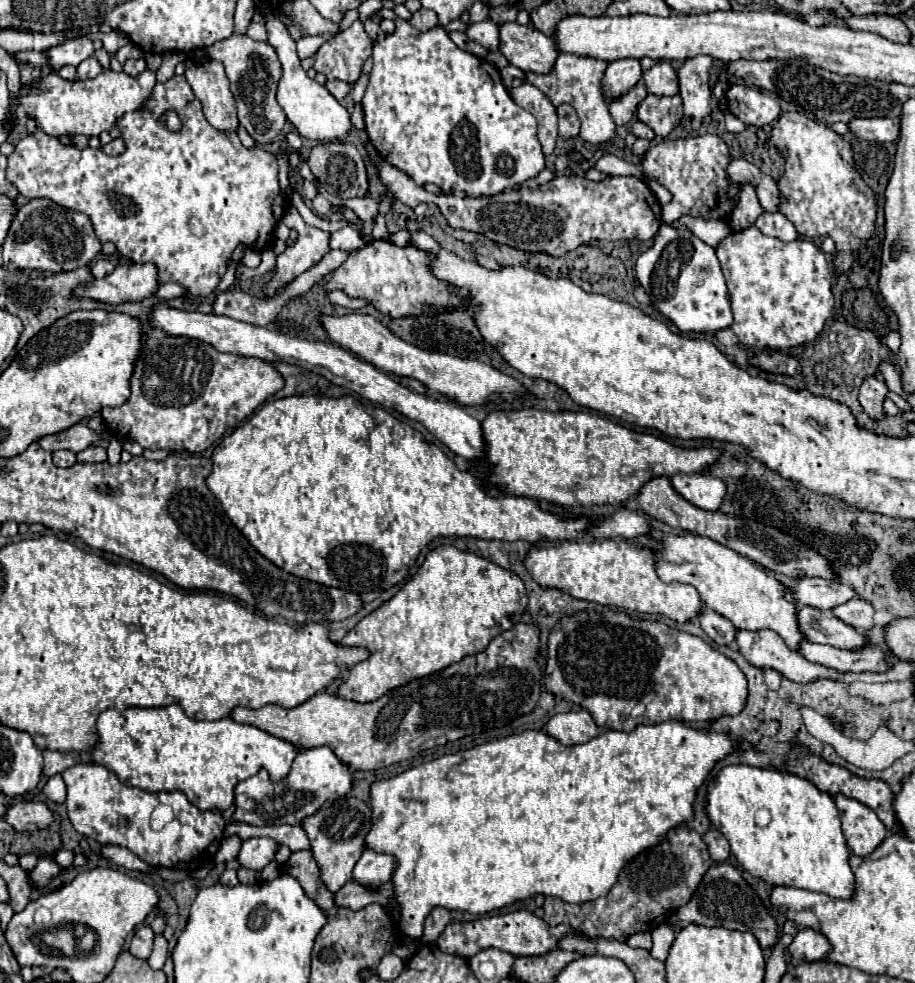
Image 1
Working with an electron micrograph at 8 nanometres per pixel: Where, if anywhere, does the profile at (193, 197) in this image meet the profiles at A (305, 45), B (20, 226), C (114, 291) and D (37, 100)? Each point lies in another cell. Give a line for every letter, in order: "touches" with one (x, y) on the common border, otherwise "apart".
A: apart
B: touches (73, 210)
C: touches (155, 266)
D: touches (137, 107)

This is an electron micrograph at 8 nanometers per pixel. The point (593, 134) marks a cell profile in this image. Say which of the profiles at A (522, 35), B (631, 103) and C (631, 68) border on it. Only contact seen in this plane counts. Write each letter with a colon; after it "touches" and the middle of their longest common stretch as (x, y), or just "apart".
A: touches (547, 73)
B: touches (610, 114)
C: touches (601, 83)

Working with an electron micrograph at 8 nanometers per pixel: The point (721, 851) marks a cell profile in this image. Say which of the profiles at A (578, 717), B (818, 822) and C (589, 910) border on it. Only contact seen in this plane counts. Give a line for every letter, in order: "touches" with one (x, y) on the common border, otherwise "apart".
A: apart
B: touches (723, 836)
C: touches (707, 849)

